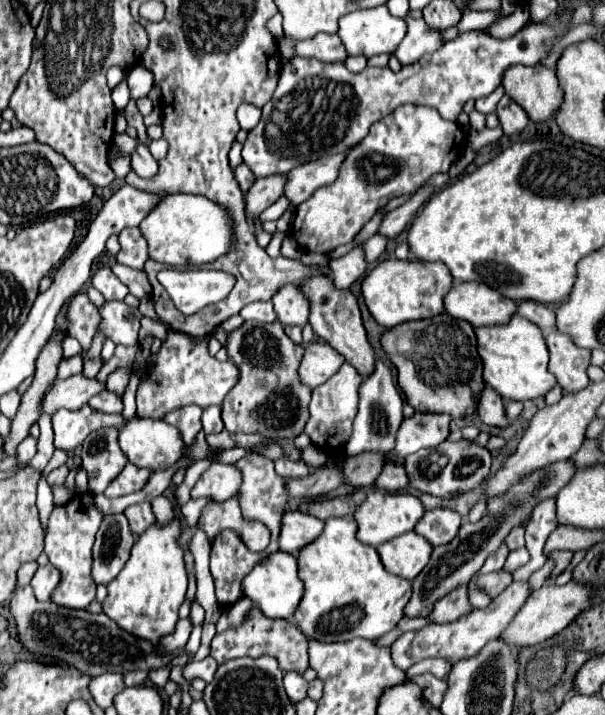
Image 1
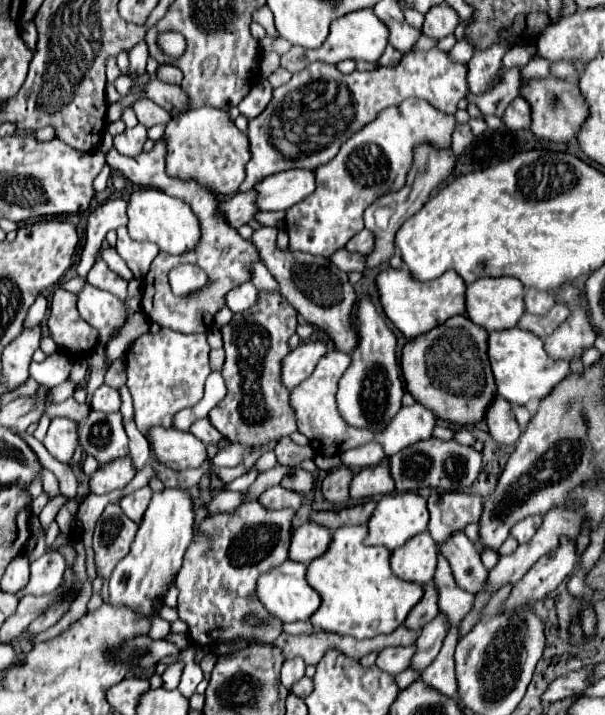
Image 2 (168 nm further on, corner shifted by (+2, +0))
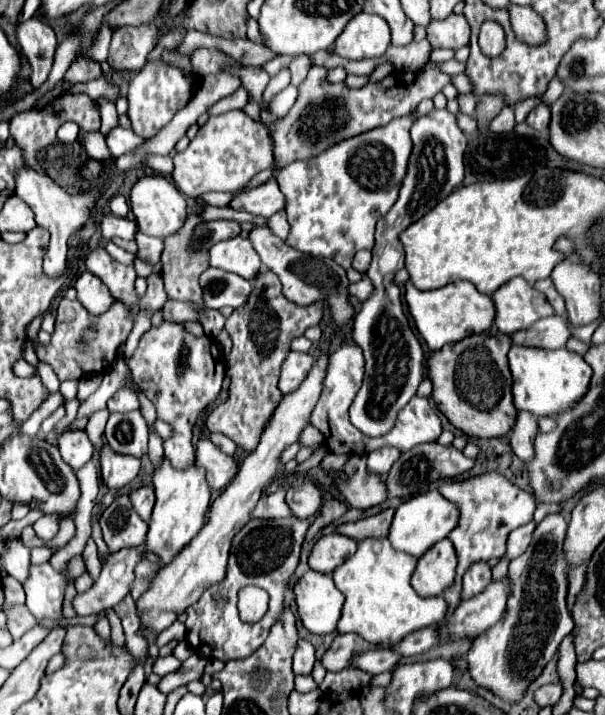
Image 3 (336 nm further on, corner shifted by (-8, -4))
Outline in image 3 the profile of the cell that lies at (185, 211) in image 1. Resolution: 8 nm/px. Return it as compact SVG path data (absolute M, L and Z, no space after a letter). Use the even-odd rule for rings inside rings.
M144 175L142 179L138 179L130 191L130 207L140 231L146 235L168 237L176 233L186 221L186 199L180 195L174 181L164 175Z

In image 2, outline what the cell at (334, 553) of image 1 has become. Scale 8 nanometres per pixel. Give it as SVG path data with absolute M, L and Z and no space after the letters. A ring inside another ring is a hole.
M366 525L338 527L332 533L326 553L308 563L306 579L322 599L318 611L310 617L310 623L320 631L350 635L354 639L390 633L404 623L410 609L422 597L422 585L392 575L390 551L386 551L386 547L366 547L364 537Z

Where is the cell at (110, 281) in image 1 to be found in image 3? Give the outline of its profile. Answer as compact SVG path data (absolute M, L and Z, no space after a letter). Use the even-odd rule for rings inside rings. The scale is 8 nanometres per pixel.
M104 247L90 249L84 257L84 265L90 273L94 273L96 277L102 279L102 283L112 291L112 295L116 299L124 299L124 303L128 303L132 307L132 311L138 313L140 297L134 289L136 271L132 265L122 265L122 263L114 261L104 251Z

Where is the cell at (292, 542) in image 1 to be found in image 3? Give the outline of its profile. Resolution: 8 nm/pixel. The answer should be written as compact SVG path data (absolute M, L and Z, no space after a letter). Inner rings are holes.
M324 535L316 541L312 553L310 553L310 567L318 573L332 575L336 567L340 567L350 555L356 553L358 543L346 535Z

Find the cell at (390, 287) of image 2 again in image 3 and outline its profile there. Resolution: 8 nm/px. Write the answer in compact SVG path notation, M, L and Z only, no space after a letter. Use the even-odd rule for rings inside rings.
M456 281L436 291L418 291L412 287L412 283L406 283L406 303L414 317L414 323L426 341L428 349L438 351L448 343L458 343L470 335L480 335L494 325L496 307L492 297L480 293L472 283L468 281Z

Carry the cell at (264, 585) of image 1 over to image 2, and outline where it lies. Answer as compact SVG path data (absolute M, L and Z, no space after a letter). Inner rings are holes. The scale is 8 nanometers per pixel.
M284 561L264 575L260 575L256 583L256 597L266 607L270 615L278 615L282 621L308 621L308 617L318 609L320 597L318 593L306 583L306 565L298 561Z

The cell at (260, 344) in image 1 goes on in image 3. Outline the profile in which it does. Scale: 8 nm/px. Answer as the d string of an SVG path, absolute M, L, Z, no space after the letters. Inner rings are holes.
M258 271L246 303L234 309L234 313L226 319L224 329L234 341L226 363L226 373L230 373L232 385L226 403L216 407L206 419L206 427L210 433L222 433L230 437L244 451L256 449L264 423L268 423L272 411L276 409L276 403L280 403L282 399L282 393L278 389L278 377L280 367L290 353L290 343L292 339L302 337L306 327L318 325L322 315L324 303L316 301L306 307L296 305L284 297L280 279L276 279L272 271Z

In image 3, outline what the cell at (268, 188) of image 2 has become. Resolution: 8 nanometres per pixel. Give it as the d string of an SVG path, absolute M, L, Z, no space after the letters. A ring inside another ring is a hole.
M270 179L264 185L258 185L254 189L242 191L242 193L236 193L234 199L228 203L228 207L268 219L274 213L284 209L284 195L280 195L280 189L276 187L276 181Z

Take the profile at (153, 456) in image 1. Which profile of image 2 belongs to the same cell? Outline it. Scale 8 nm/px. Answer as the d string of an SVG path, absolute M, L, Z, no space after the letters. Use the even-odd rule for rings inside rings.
M150 427L146 431L152 455L170 469L190 469L198 467L206 459L206 445L198 441L192 433L182 433L174 427Z

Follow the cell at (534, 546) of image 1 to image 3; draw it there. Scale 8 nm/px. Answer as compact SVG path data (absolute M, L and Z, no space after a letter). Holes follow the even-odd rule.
M532 521L532 523L528 523L528 525L524 525L524 527L518 527L516 531L510 533L508 543L506 543L506 557L508 557L508 559L516 559L518 555L522 555L522 553L526 551L528 541L532 539L534 527L536 527L536 523Z

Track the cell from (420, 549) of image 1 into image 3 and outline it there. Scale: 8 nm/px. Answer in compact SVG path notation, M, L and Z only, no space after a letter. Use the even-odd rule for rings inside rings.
M444 539L436 543L436 547L432 547L424 559L418 559L416 571L412 575L412 587L416 587L416 593L422 597L442 595L448 587L454 585L456 565L456 549L450 539Z

